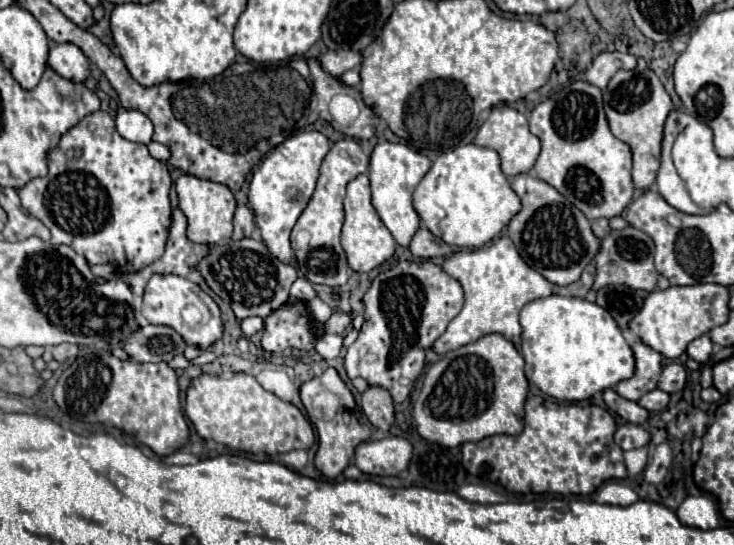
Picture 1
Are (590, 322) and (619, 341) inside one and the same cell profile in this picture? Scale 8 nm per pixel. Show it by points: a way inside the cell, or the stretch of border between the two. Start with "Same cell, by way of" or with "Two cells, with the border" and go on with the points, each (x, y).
Same cell, by way of (591, 345), (617, 344)

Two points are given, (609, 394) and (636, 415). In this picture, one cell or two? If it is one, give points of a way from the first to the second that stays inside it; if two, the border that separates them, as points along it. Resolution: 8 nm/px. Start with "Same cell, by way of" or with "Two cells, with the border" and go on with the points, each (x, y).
Same cell, by way of (614, 405)

